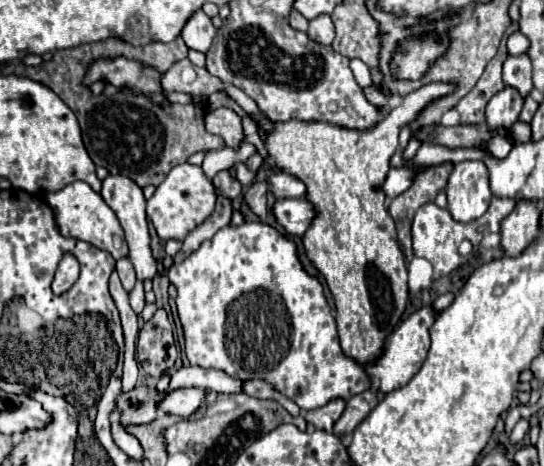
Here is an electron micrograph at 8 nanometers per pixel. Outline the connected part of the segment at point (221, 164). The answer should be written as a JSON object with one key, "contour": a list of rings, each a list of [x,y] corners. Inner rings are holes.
{"contour":[[[242,144],[238,152],[228,146],[224,146],[220,150],[210,150],[204,156],[202,170],[206,172],[208,178],[214,178],[220,170],[230,170],[236,162],[246,162],[246,158],[254,152],[256,152],[256,148],[252,144]]]}

